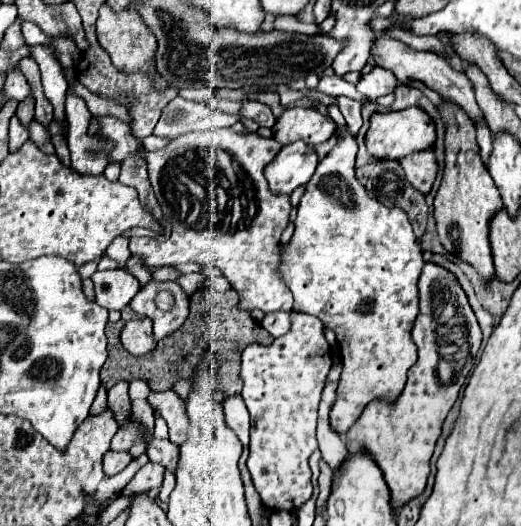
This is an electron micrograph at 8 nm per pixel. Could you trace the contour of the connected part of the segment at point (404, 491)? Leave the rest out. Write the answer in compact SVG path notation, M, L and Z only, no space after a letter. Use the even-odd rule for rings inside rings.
M427 261L419 277L419 315L413 325L413 341L419 349L417 363L409 369L405 389L395 401L371 401L355 425L347 431L349 451L365 447L389 483L393 507L417 497L431 473L431 455L441 435L441 425L457 401L459 389L475 365L481 347L481 329L459 279L443 265Z

